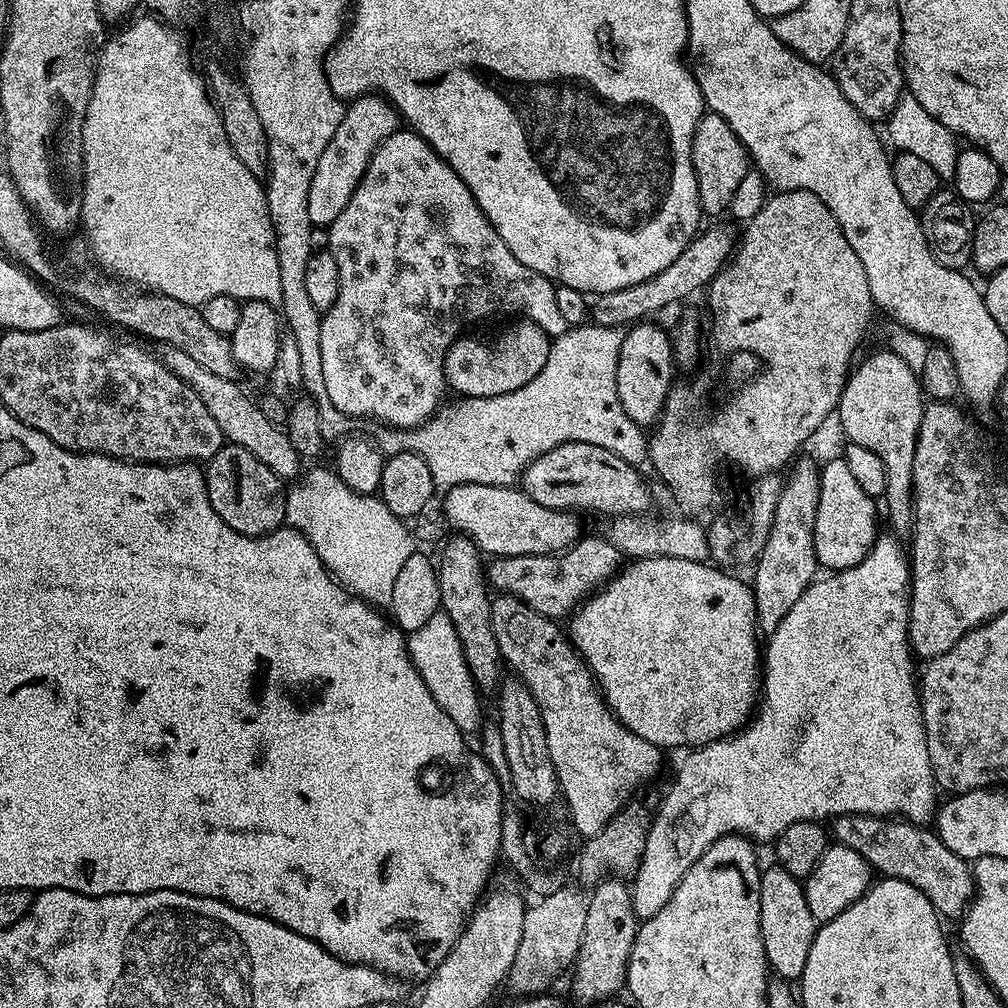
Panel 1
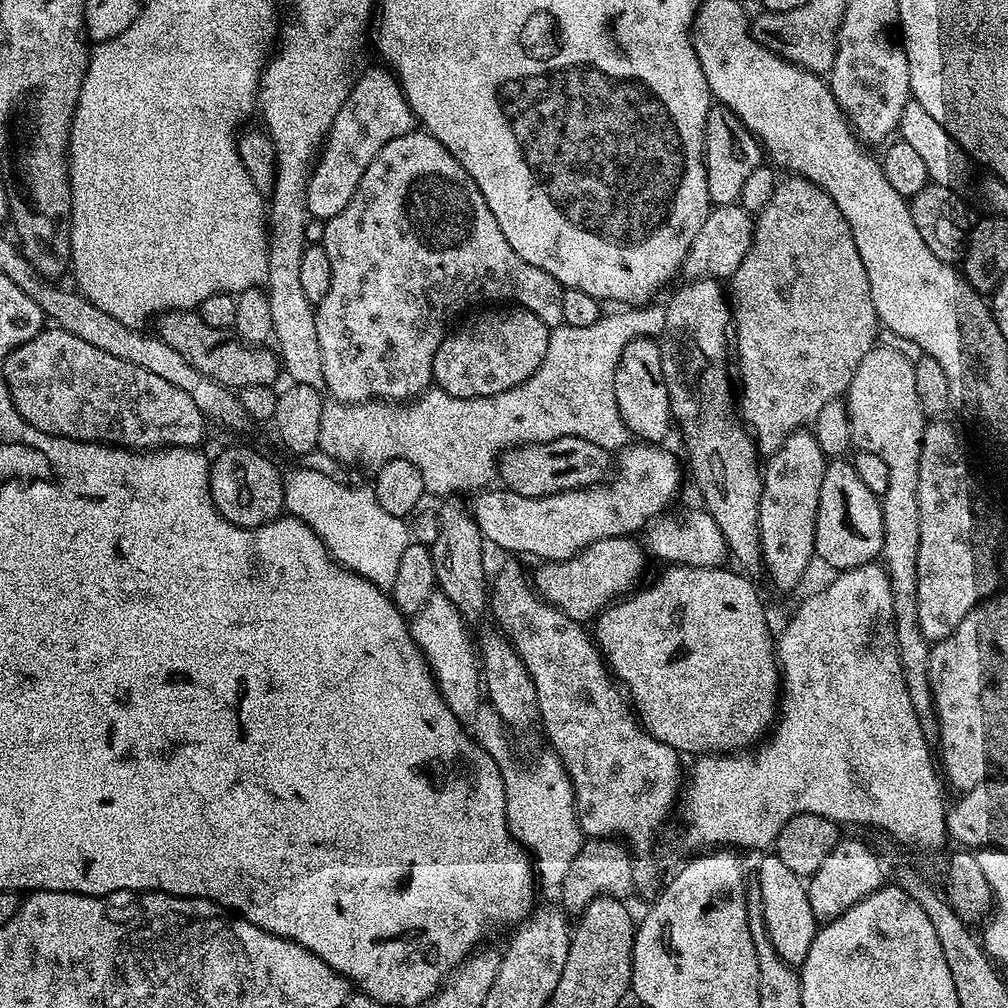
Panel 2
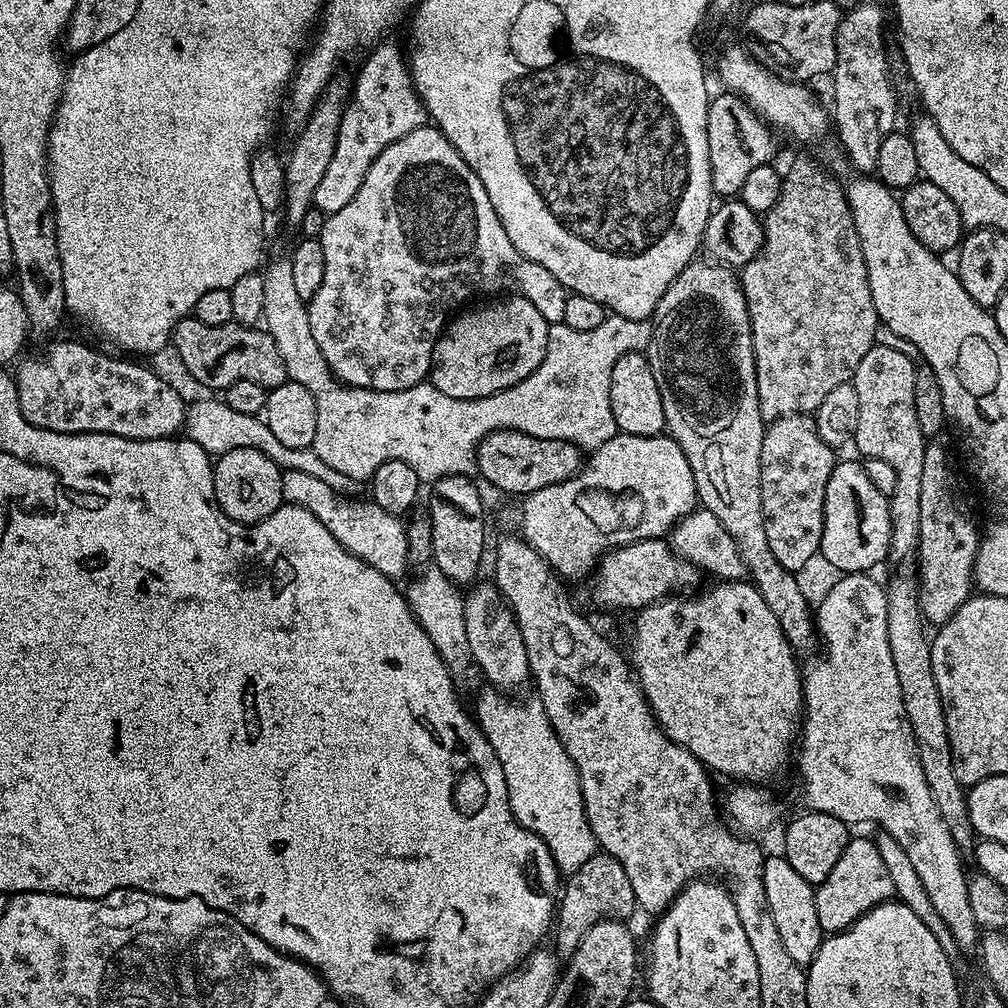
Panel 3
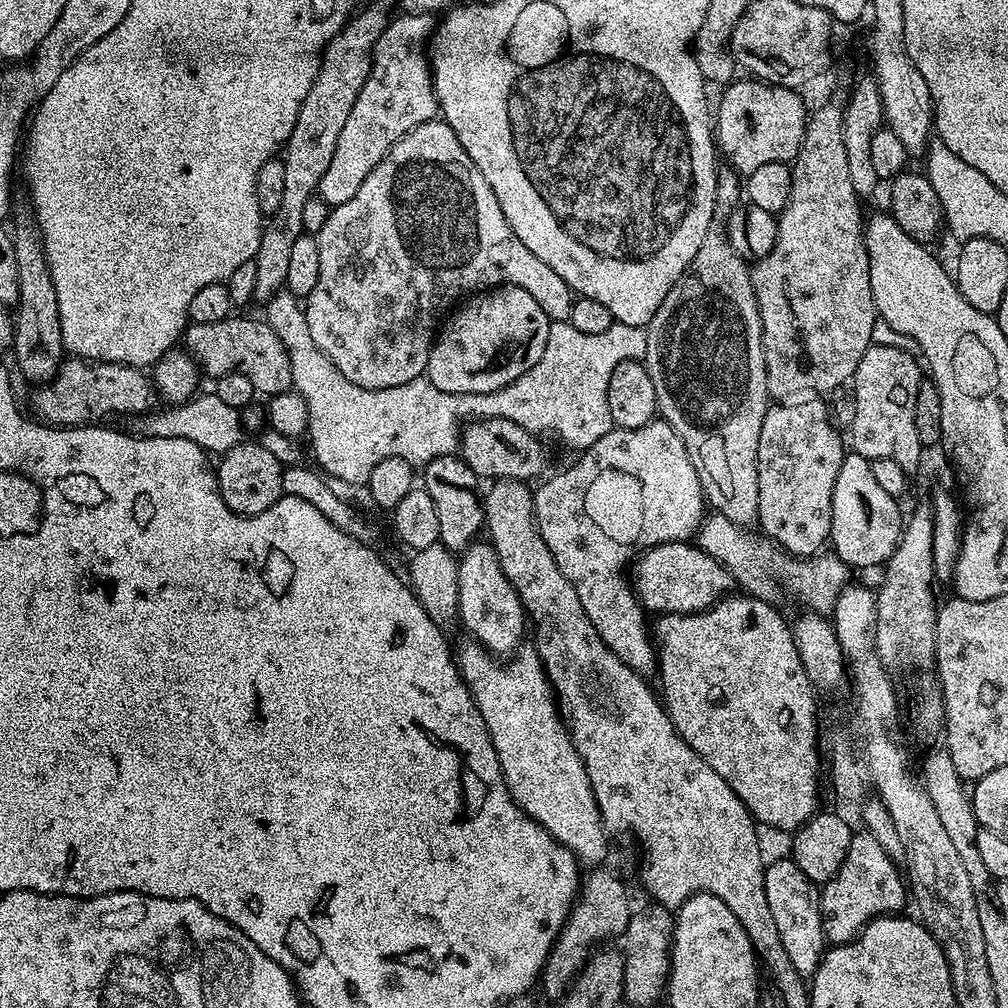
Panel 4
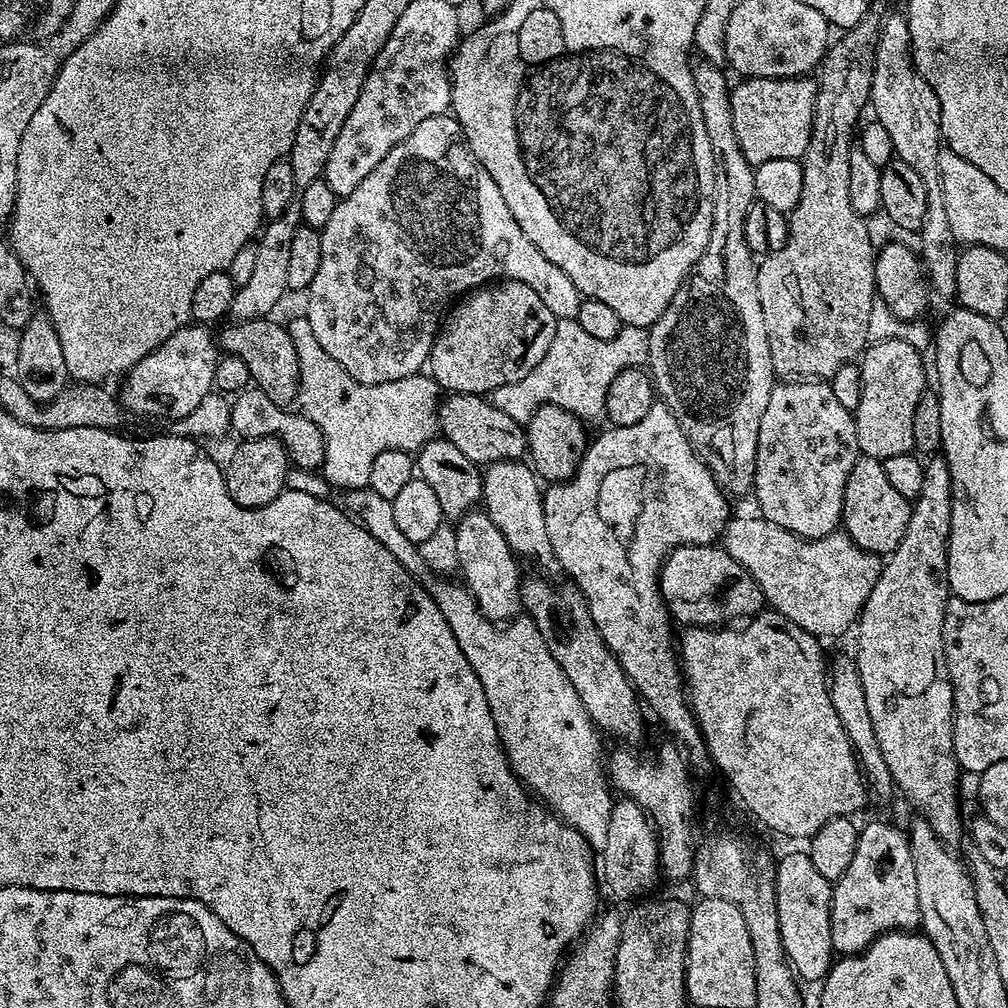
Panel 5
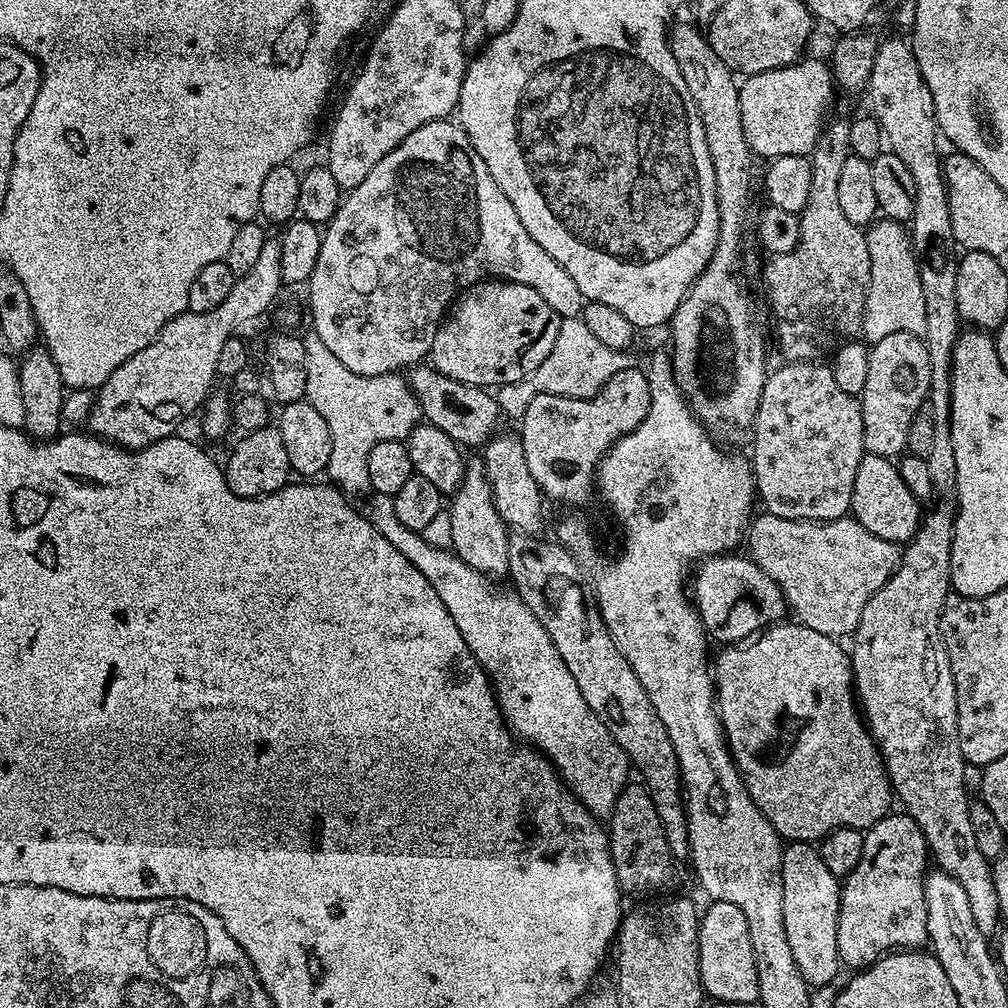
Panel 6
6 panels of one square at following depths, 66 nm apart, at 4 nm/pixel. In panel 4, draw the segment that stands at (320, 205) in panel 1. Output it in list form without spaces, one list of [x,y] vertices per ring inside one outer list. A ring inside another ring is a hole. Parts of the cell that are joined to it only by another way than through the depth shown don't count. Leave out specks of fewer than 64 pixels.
[[[409,12],[400,14],[393,19],[386,30],[378,38],[378,42],[372,51],[372,65],[370,74],[366,78],[366,86],[362,86],[362,94],[354,101],[354,107],[350,110],[350,118],[346,118],[346,126],[342,126],[342,135],[338,138],[338,146],[334,150],[334,159],[322,174],[318,196],[329,206],[335,206],[342,202],[350,202],[355,192],[361,188],[362,182],[366,182],[366,174],[382,162],[385,154],[410,130],[422,126],[422,122],[430,122],[437,119],[438,105],[436,102],[436,88],[432,84],[432,69],[430,67],[429,48],[434,35],[433,17],[426,12]]]

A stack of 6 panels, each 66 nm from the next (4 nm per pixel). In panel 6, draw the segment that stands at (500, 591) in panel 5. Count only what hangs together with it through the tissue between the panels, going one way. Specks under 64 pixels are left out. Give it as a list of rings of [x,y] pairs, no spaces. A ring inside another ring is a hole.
[[[469,459],[464,469],[464,481],[451,497],[452,505],[447,505],[450,514],[451,551],[462,558],[474,570],[489,578],[508,576],[508,537],[510,529],[492,501],[490,482],[484,473],[483,459]]]

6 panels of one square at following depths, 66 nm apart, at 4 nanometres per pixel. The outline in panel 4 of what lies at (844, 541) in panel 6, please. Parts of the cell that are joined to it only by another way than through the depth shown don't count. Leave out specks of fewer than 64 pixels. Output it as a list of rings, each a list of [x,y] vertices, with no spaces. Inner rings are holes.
[[[719,514],[705,515],[696,529],[694,543],[710,558],[721,560],[730,570],[733,581],[740,584],[745,593],[757,600],[775,601],[776,595],[785,588],[792,596],[801,600],[805,609],[828,614],[836,607],[843,588],[849,587],[849,565],[834,554],[816,554],[811,558],[797,558],[781,550],[773,541],[765,538],[759,531],[748,532],[745,525],[730,522],[730,518]]]

